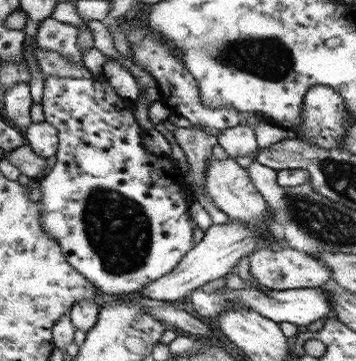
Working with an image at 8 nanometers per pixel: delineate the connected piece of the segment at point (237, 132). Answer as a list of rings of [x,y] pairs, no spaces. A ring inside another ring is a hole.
[[[249,114],[239,126],[220,131],[217,134],[218,145],[226,151],[229,158],[237,160],[238,157],[255,158],[259,151],[256,141],[255,127],[261,124],[272,123],[262,114]]]

